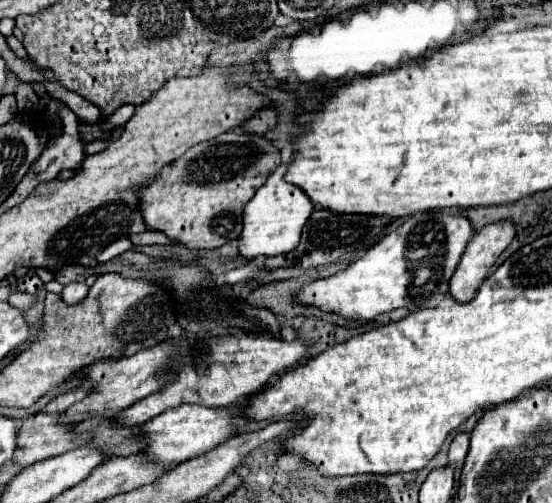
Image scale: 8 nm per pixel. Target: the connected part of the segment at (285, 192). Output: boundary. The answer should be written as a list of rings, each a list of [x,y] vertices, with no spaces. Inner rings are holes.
[[[283,162],[243,208],[243,232],[239,236],[239,254],[247,260],[253,260],[257,256],[279,256],[291,252],[299,244],[301,230],[309,220],[311,212],[315,210],[303,190],[283,180],[285,170],[287,166]]]

